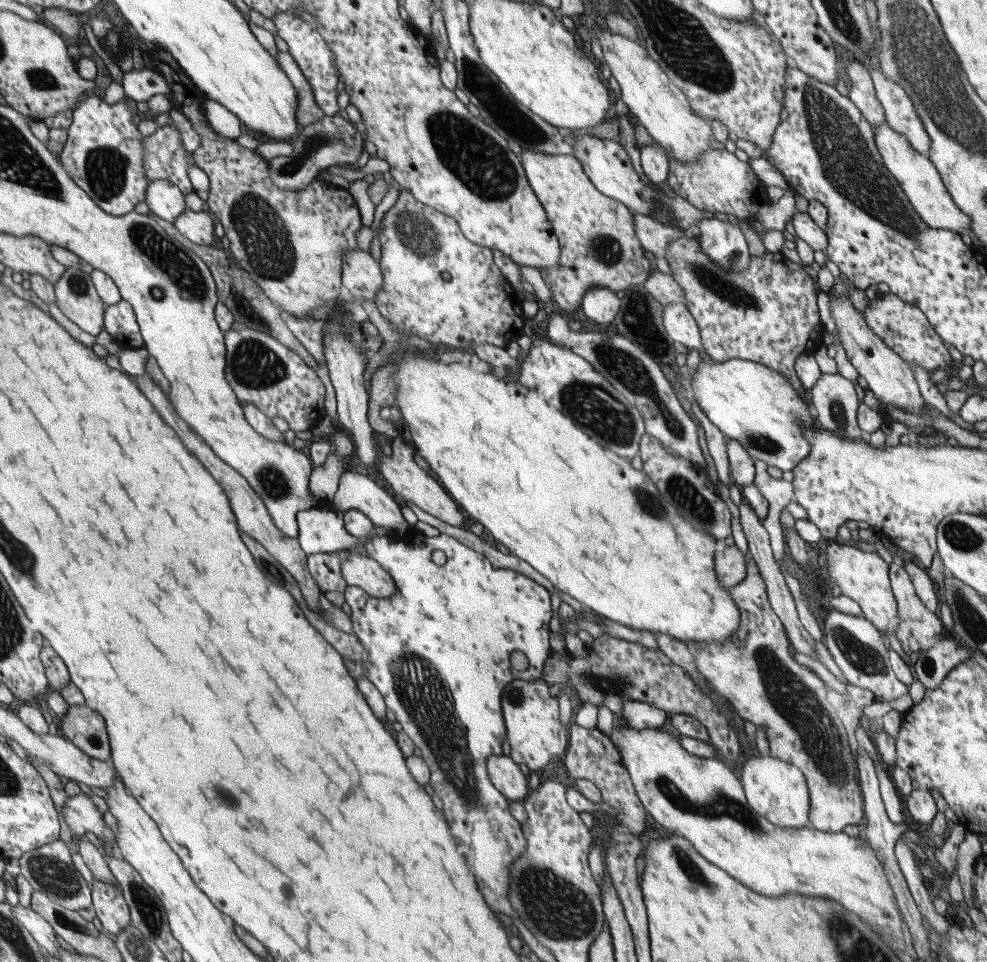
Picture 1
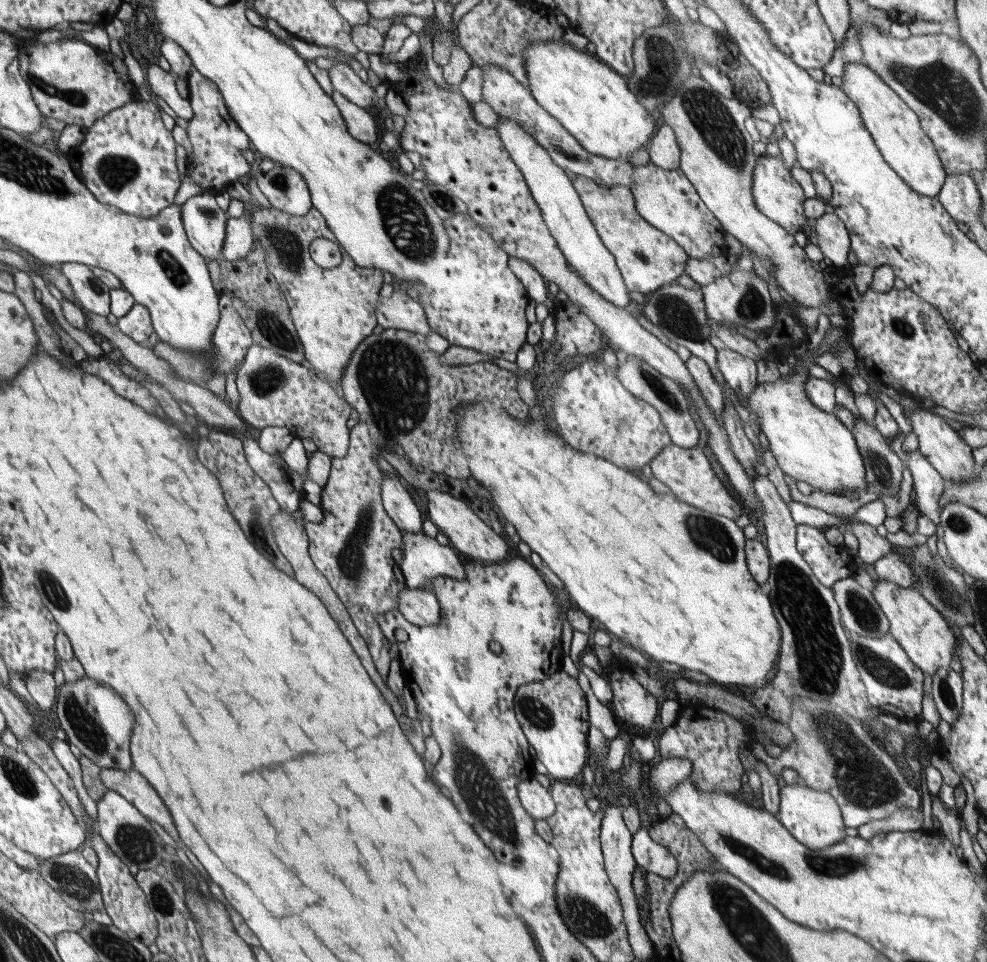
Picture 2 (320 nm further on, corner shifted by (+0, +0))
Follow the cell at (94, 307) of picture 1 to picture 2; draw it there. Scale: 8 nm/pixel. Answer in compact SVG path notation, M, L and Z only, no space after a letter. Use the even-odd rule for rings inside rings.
M63 263L62 275L68 278L78 303L100 317L111 314L111 289L99 284L91 266L80 263Z

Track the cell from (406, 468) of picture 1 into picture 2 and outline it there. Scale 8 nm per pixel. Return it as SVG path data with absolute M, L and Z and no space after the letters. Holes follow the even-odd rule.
M437 490L420 491L420 494L428 509L428 518L450 539L450 546L460 556L482 564L500 563L500 560L504 560L508 556L504 538L500 538L494 528L488 526L479 515L474 514L463 500Z

